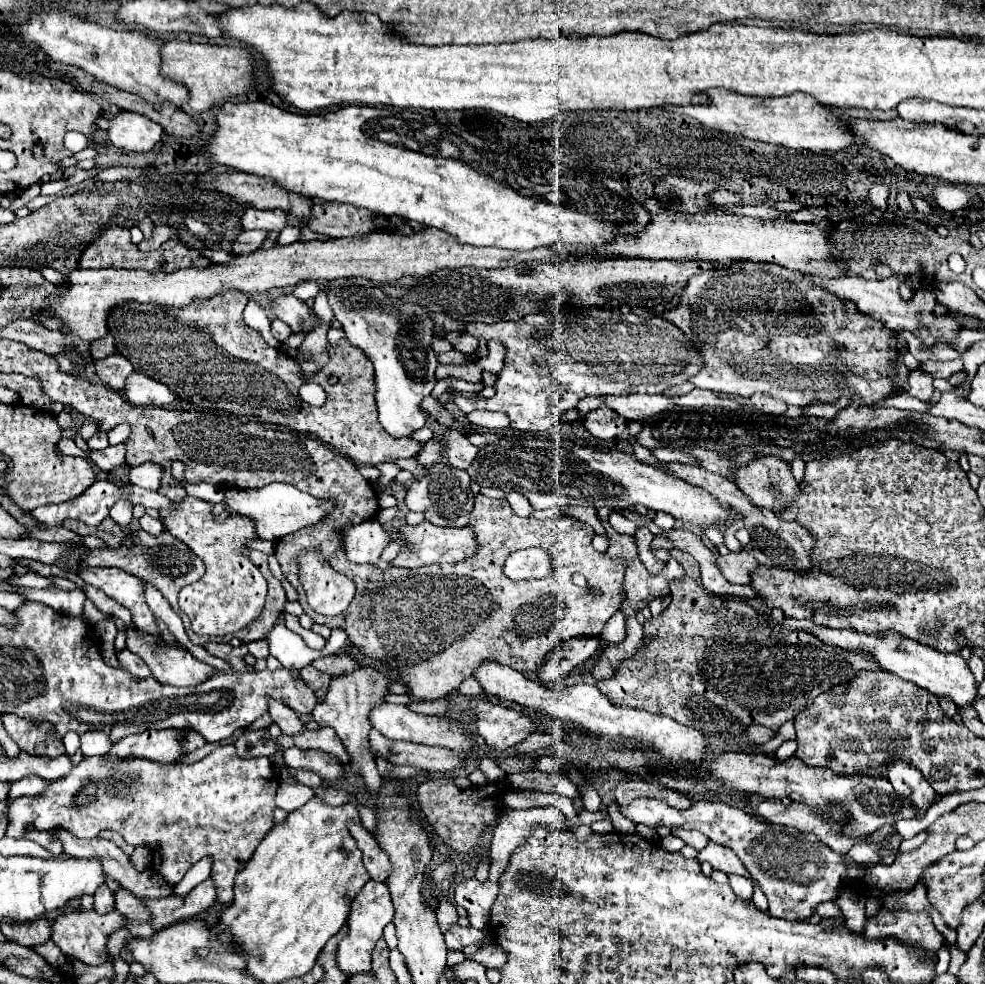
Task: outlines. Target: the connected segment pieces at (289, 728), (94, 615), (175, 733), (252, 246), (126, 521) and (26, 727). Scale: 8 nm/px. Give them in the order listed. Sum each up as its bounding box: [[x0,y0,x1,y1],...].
[[269,698,305,734],[83,598,111,624],[109,730,183,764],[231,230,267,254],[111,500,133,530],[3,714,63,758]]

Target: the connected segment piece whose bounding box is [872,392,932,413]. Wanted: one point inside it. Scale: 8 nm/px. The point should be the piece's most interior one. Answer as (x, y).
(903, 400)

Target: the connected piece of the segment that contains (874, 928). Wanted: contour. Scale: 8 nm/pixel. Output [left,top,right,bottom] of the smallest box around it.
[863,910,943,954]

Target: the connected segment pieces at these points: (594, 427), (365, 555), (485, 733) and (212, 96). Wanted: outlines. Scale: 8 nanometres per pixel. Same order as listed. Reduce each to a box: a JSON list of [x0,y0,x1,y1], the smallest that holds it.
[[583,406,627,440],[343,520,389,564],[469,700,535,752],[161,42,251,116]]

